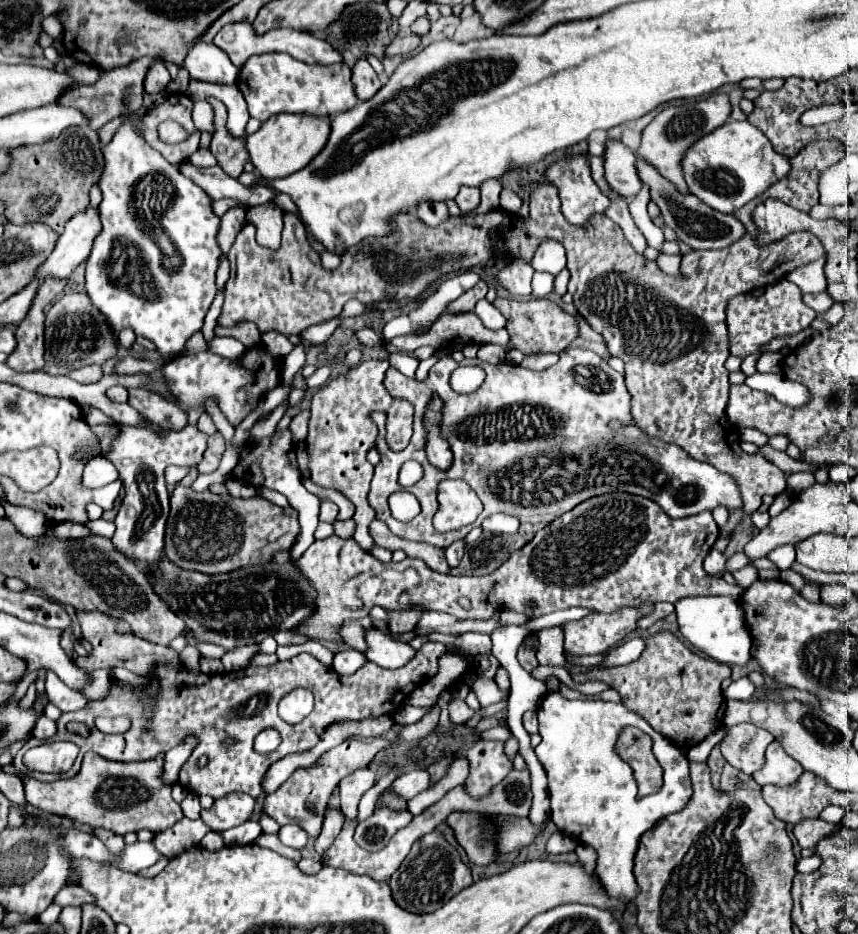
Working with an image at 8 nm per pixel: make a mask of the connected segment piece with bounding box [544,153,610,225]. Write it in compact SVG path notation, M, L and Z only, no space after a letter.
M584 153L570 155L570 157L564 157L556 163L552 163L544 175L546 175L546 181L558 189L558 197L562 201L560 211L566 217L566 221L570 221L572 225L586 225L586 221L590 221L590 217L594 217L596 213L604 213L610 207L610 199L600 193L598 185L592 179L588 157Z

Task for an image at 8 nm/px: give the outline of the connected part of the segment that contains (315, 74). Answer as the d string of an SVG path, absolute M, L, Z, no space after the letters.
M266 53L250 57L240 69L238 87L248 103L250 117L256 117L262 123L278 113L328 117L358 105L358 97L354 93L352 83L352 71L346 63L326 67L308 65L290 57L288 53Z

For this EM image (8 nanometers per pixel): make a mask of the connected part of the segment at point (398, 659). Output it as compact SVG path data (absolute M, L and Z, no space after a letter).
M376 629L366 633L366 643L368 643L366 657L372 663L376 663L380 667L388 667L388 669L396 669L396 667L406 665L416 653L416 649L412 649L410 645L392 641L390 637L386 637L384 633L380 633Z

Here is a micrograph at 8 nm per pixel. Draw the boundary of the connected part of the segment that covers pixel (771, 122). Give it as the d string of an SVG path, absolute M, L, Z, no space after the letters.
M790 77L790 79L786 79L786 83L780 89L776 89L776 91L762 91L762 95L754 101L756 109L748 115L748 121L754 127L758 127L770 139L770 143L774 145L774 149L778 153L794 157L802 149L802 145L806 147L808 143L820 139L822 133L828 135L828 137L832 137L832 133L826 133L826 129L820 131L818 127L804 127L800 123L800 115L804 111L808 111L810 107L834 103L836 98L834 99L834 95L832 94L832 83L830 81L816 83L816 81L808 81L808 79Z

